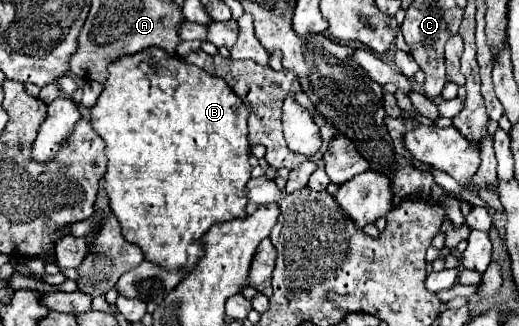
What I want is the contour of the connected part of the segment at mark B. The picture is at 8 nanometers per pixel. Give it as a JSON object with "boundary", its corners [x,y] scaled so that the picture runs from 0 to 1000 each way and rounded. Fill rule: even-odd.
{"boundary":[[[293,141],[281,147],[266,166],[247,166],[235,172],[220,190],[212,190],[208,202],[212,233],[204,239],[204,252],[197,258],[197,288],[189,294],[185,319],[173,331],[173,374],[177,393],[197,417],[197,429],[204,436],[204,485],[208,485],[208,528],[200,540],[200,583],[212,607],[212,638],[216,656],[227,669],[231,693],[235,693],[235,718],[250,748],[262,748],[266,761],[274,761],[277,791],[289,804],[304,804],[308,816],[320,816],[324,828],[339,828],[339,822],[355,822],[358,834],[366,834],[366,822],[374,822],[374,810],[382,804],[382,791],[389,785],[389,724],[401,712],[401,699],[408,687],[420,681],[435,681],[435,675],[451,675],[451,669],[470,669],[474,650],[474,558],[482,552],[482,497],[478,497],[478,362],[482,362],[482,337],[474,331],[474,319],[443,276],[443,264],[420,239],[420,233],[405,233],[397,215],[374,202],[374,196],[358,196],[347,172],[328,172],[320,153]]]}

